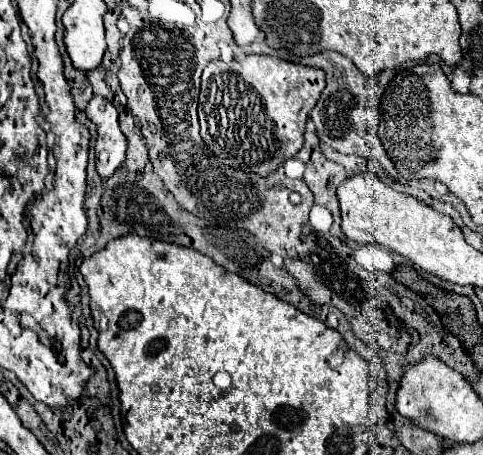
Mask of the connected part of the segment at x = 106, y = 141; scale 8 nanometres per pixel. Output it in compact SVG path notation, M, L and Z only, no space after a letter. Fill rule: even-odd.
M93 97L85 109L89 121L97 125L97 143L95 143L95 165L101 179L107 179L123 163L127 141L119 129L119 113L113 109L113 103L103 97Z

